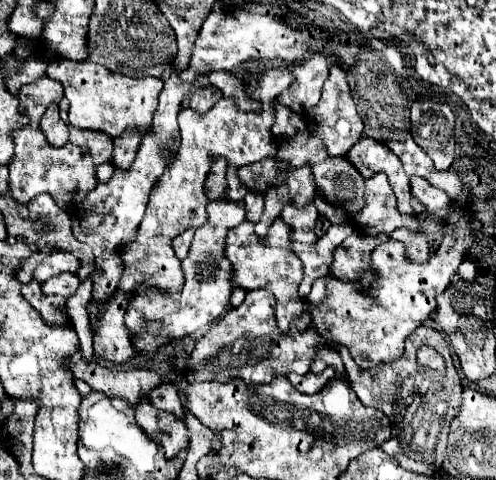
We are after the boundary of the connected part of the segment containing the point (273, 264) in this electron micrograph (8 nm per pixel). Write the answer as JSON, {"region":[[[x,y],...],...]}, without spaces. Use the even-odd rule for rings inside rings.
{"region":[[[278,218],[278,222],[270,226],[268,234],[264,238],[258,238],[254,234],[254,224],[244,220],[240,226],[232,228],[226,236],[226,258],[232,262],[234,268],[232,278],[234,288],[246,288],[246,290],[260,286],[270,288],[278,302],[276,320],[282,332],[288,332],[288,326],[294,320],[294,316],[302,314],[304,310],[304,300],[298,296],[298,286],[302,282],[302,262],[292,250],[290,232],[292,228],[282,218]]]}

